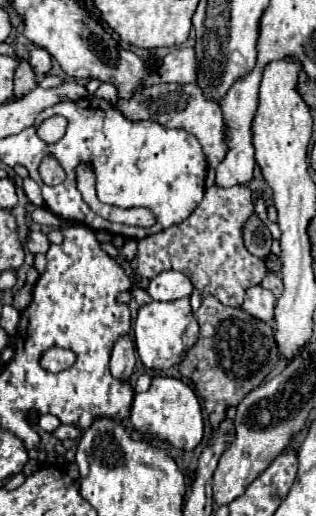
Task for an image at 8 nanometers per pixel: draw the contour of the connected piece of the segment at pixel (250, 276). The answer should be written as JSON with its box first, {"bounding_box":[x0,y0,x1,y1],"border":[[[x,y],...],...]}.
{"bounding_box":[137,186,267,306],"border":[[[211,186],[205,190],[205,198],[203,202],[195,208],[195,212],[183,220],[181,224],[175,224],[159,234],[153,234],[149,238],[143,238],[139,242],[139,252],[137,252],[137,272],[143,278],[155,278],[159,272],[163,270],[179,270],[185,276],[189,276],[189,280],[193,282],[193,286],[203,294],[211,294],[217,300],[221,300],[225,306],[241,306],[245,290],[249,286],[255,286],[263,280],[263,276],[267,274],[267,266],[261,258],[253,256],[247,252],[247,248],[243,246],[243,238],[241,238],[241,228],[247,220],[247,216],[253,212],[253,198],[251,198],[251,190],[247,186],[231,186],[231,188],[219,188],[219,186]]]}

